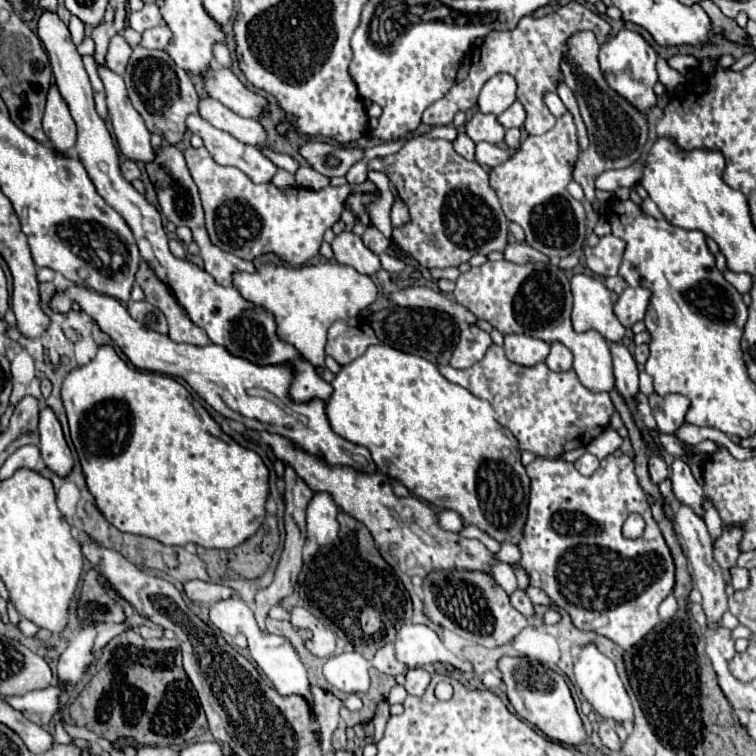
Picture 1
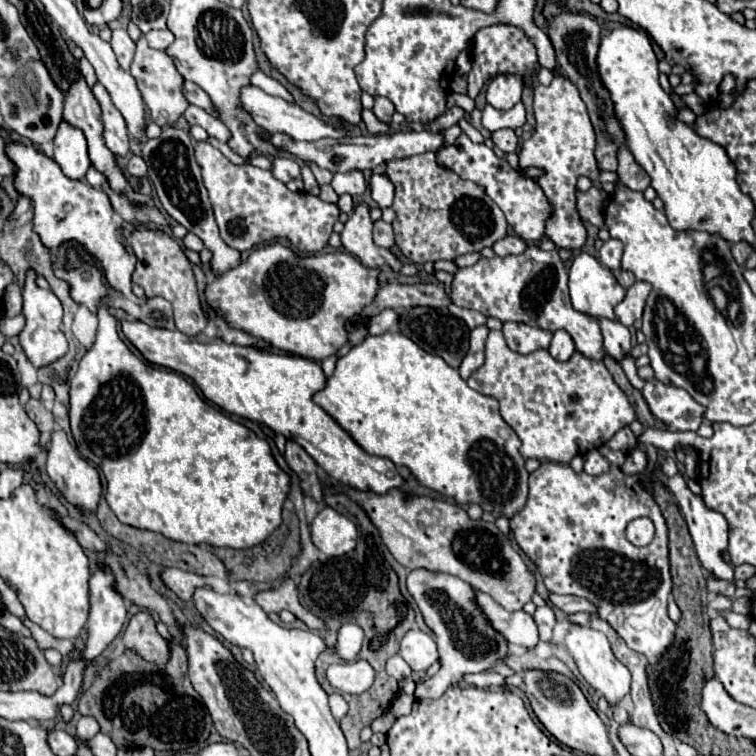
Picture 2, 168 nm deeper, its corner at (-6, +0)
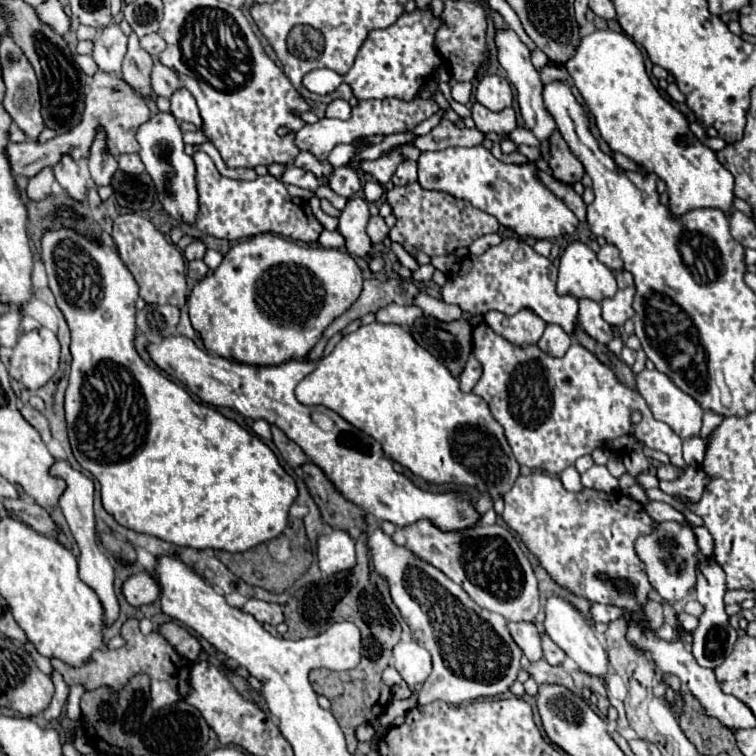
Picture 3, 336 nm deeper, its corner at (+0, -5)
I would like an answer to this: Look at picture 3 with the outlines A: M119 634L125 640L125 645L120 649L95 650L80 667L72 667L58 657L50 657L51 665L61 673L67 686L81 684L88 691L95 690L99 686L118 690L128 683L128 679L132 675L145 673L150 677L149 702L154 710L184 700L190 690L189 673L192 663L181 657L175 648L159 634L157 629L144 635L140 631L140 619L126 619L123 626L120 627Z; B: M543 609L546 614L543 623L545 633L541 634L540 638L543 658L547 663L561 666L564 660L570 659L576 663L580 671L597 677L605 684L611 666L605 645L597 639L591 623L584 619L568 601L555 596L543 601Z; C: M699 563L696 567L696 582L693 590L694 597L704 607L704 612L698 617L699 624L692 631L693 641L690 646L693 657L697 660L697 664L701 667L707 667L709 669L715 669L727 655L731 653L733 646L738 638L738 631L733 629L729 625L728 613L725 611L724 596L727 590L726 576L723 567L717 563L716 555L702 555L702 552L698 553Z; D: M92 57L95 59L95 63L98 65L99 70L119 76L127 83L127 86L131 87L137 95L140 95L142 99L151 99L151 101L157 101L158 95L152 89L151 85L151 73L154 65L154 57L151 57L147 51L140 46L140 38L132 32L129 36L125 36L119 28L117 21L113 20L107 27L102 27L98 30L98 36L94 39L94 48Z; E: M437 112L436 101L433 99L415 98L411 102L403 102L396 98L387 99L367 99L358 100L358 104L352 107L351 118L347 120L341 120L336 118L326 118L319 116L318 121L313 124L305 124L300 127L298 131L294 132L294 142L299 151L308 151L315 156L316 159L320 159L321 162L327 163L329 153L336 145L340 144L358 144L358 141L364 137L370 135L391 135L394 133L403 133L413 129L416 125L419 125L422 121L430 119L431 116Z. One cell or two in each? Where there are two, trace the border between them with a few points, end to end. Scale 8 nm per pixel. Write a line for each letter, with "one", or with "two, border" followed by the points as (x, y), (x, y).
A: one
B: two, border (546, 631), (549, 638), (567, 658)
C: one
D: two, border (128, 36), (126, 51), (121, 62), (120, 75)
E: one

